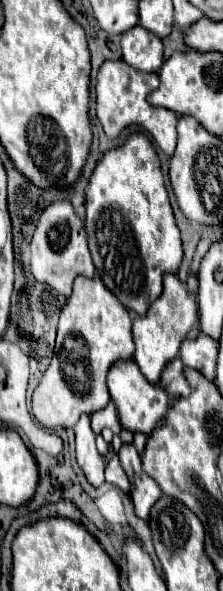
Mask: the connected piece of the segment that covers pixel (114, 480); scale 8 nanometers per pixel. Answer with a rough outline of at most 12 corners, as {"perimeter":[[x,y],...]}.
{"perimeter":[[110,461],[106,467],[106,481],[130,491],[122,465]]}

